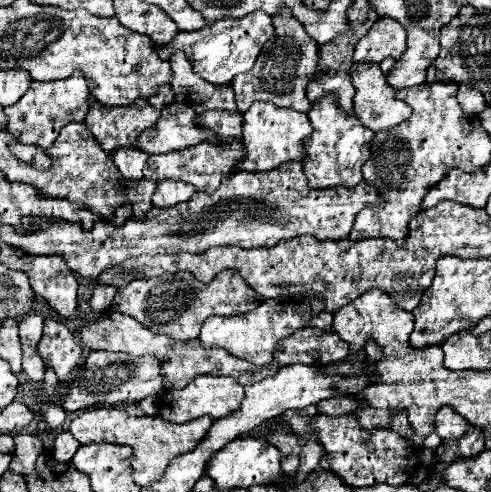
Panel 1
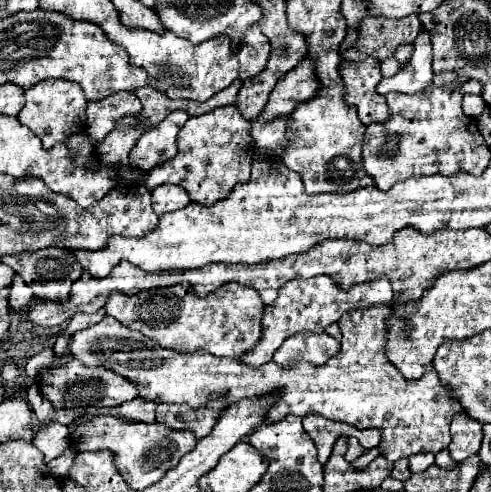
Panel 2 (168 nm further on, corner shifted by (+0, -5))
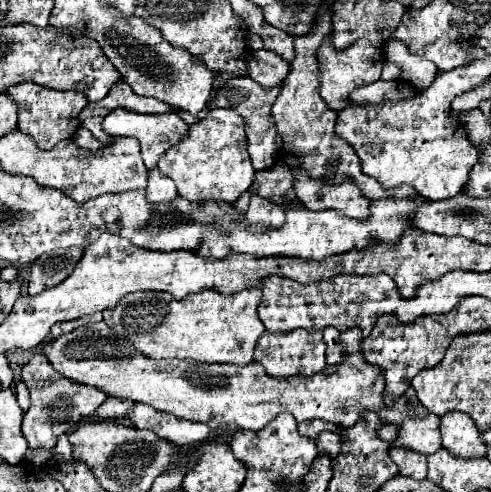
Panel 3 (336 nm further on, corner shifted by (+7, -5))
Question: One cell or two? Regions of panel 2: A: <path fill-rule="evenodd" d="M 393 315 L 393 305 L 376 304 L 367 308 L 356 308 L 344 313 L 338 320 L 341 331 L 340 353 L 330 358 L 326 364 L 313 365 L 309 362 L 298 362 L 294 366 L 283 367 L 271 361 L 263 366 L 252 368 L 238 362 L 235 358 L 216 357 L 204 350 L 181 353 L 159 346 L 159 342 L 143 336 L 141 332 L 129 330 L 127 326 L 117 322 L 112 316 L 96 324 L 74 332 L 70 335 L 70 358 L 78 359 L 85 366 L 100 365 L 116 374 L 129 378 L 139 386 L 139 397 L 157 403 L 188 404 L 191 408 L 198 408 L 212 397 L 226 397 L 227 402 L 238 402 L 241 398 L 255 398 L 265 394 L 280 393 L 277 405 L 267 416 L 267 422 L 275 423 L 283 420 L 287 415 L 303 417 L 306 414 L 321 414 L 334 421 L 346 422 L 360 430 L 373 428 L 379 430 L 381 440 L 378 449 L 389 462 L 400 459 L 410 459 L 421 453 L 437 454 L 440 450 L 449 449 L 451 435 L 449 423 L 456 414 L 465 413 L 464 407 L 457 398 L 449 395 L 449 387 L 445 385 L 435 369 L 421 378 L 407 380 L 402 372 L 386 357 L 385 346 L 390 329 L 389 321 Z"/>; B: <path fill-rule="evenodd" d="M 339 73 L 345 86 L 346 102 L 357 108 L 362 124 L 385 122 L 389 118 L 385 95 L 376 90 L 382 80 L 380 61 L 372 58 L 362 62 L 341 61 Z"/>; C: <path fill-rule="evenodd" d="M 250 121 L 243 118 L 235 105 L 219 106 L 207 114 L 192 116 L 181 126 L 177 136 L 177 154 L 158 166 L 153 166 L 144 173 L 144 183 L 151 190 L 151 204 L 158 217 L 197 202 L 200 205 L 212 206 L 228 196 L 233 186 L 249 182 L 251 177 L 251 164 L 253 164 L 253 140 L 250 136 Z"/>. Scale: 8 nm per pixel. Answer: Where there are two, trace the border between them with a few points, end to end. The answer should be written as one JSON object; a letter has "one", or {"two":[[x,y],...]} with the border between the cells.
{"A":"one","B":"one","C":{"two":[[151,190],[156,185],[162,183],[174,183],[179,185],[188,194],[191,201]]}}

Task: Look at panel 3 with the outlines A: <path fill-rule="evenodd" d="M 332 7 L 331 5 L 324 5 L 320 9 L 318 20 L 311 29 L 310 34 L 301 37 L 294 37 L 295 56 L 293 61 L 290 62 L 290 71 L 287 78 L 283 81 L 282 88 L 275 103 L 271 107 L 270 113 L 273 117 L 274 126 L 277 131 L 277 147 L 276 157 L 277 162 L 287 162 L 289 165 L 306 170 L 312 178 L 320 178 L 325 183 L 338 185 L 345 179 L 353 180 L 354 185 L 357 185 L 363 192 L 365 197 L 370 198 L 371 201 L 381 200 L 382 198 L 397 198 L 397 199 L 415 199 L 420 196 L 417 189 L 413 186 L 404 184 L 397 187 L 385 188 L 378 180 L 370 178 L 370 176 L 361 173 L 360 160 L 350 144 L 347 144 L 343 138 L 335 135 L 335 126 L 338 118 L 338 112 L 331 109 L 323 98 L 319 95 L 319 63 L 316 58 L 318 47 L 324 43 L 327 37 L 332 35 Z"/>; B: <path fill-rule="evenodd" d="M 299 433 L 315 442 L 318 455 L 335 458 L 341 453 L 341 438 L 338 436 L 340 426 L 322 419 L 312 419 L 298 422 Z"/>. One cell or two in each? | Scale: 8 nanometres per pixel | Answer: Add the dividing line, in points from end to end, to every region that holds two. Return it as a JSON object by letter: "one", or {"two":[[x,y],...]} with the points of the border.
{"A":"one","B":{"two":[[337,433],[323,430],[314,440]]}}

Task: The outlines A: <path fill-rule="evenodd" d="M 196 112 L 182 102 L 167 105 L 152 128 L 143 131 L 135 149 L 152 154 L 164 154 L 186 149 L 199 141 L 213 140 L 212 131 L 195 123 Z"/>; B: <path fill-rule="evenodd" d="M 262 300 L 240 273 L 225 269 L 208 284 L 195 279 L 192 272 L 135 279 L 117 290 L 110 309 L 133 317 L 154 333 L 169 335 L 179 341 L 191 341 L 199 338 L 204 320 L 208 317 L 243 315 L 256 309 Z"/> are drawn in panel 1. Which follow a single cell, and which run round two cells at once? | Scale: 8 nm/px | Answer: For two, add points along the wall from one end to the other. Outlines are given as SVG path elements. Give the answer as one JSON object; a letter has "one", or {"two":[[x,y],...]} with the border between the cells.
{"A":"one","B":"one"}

